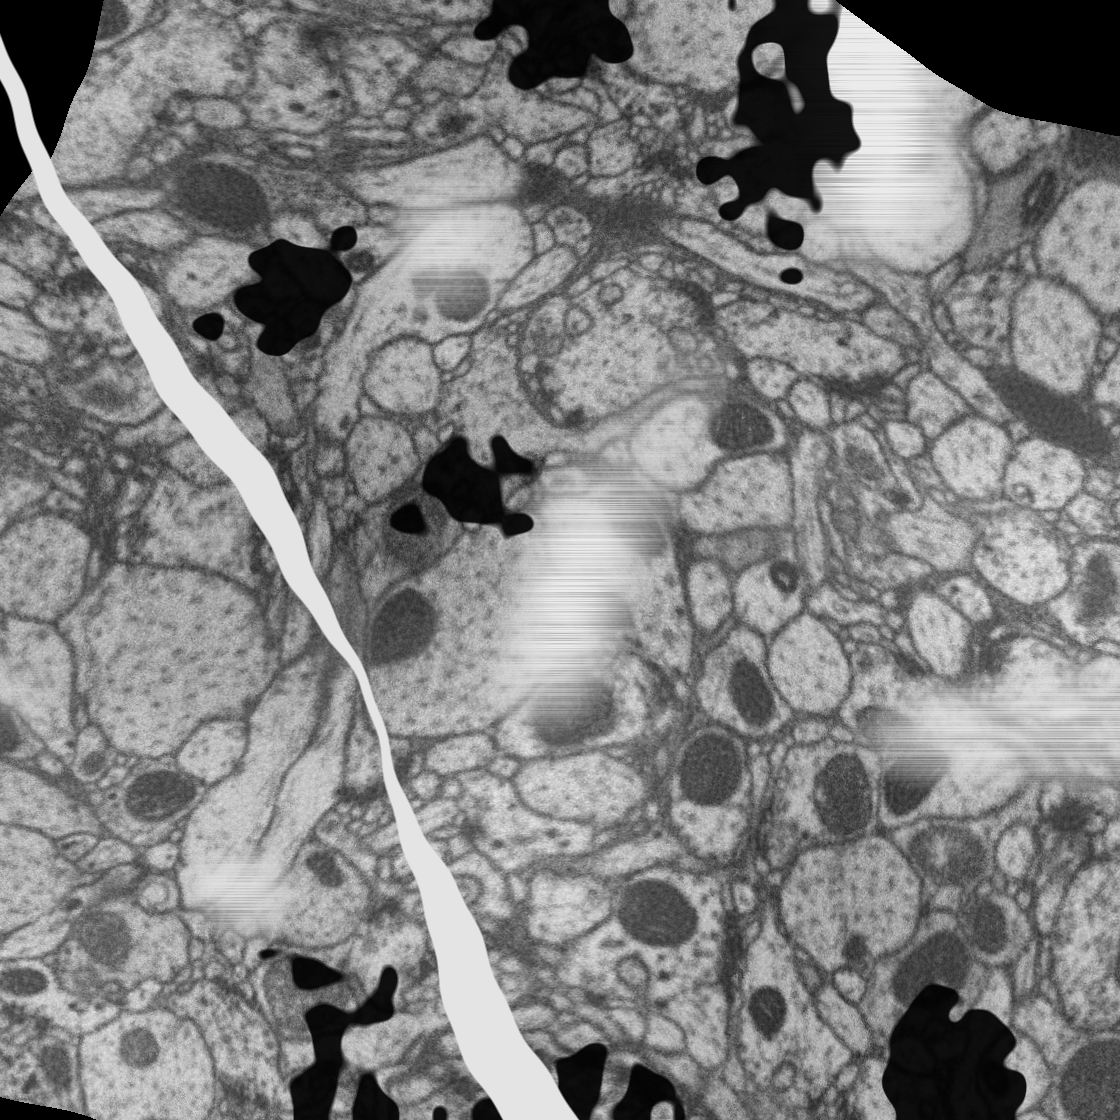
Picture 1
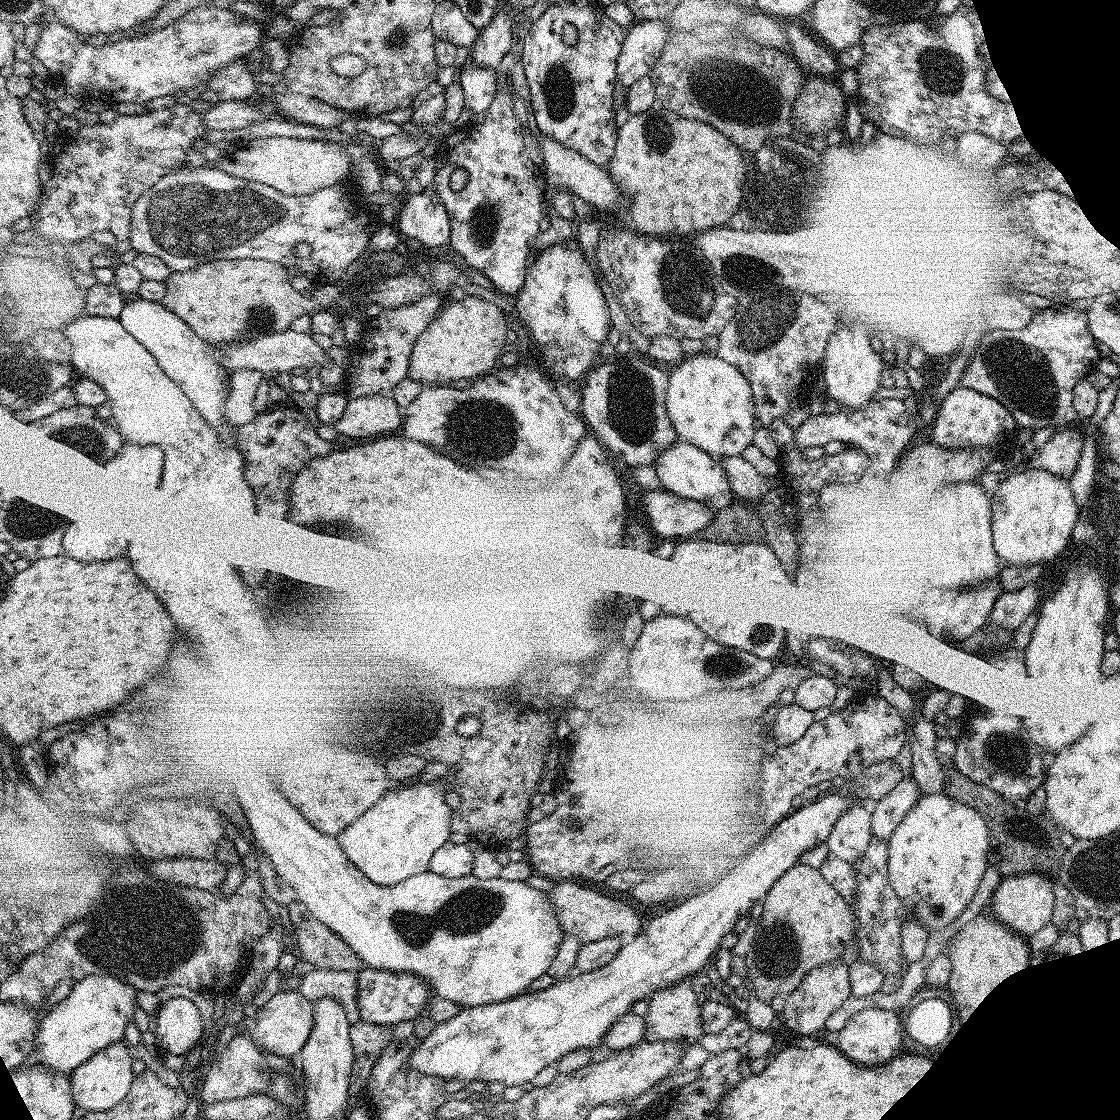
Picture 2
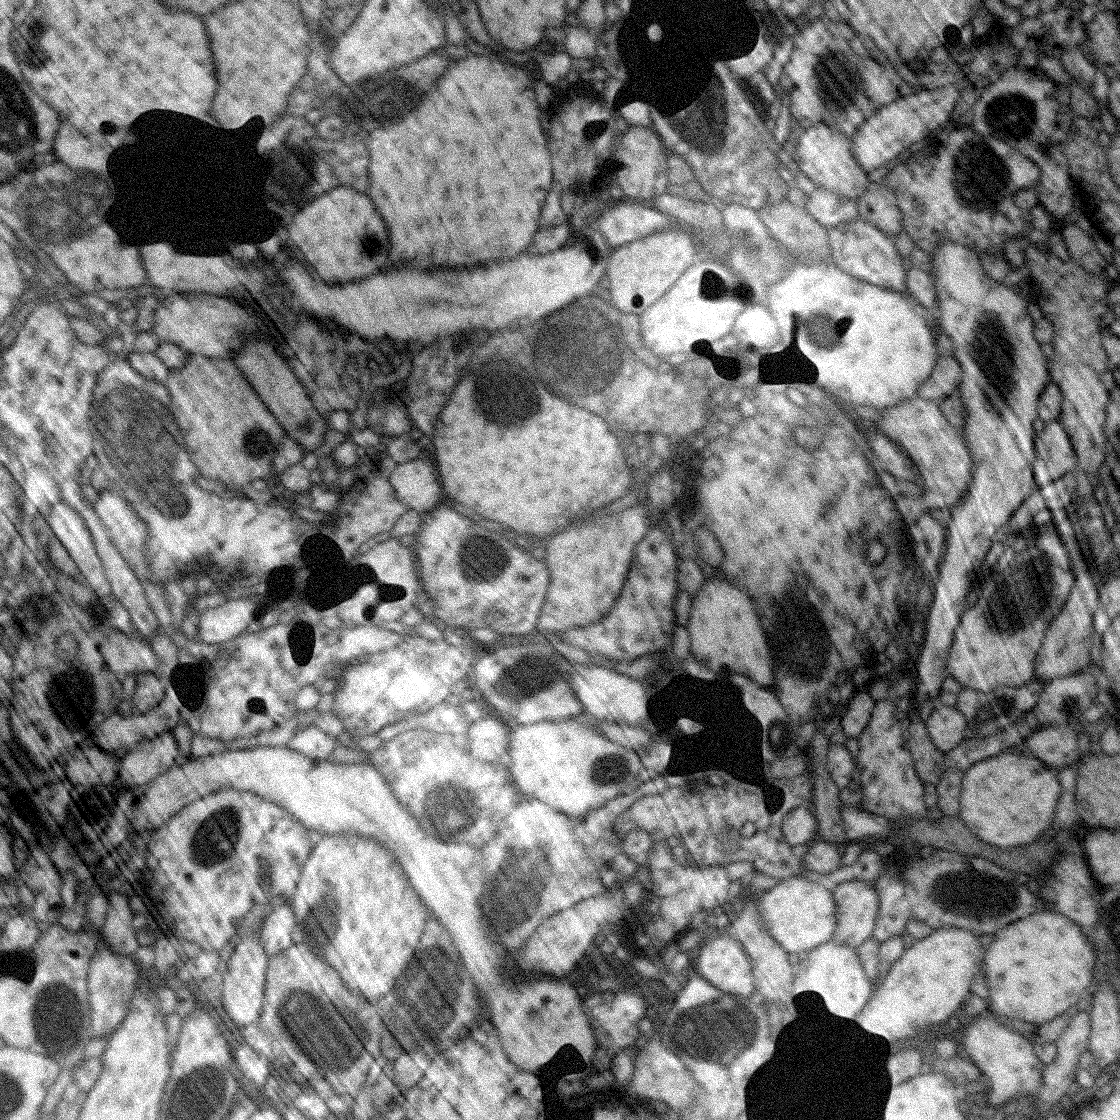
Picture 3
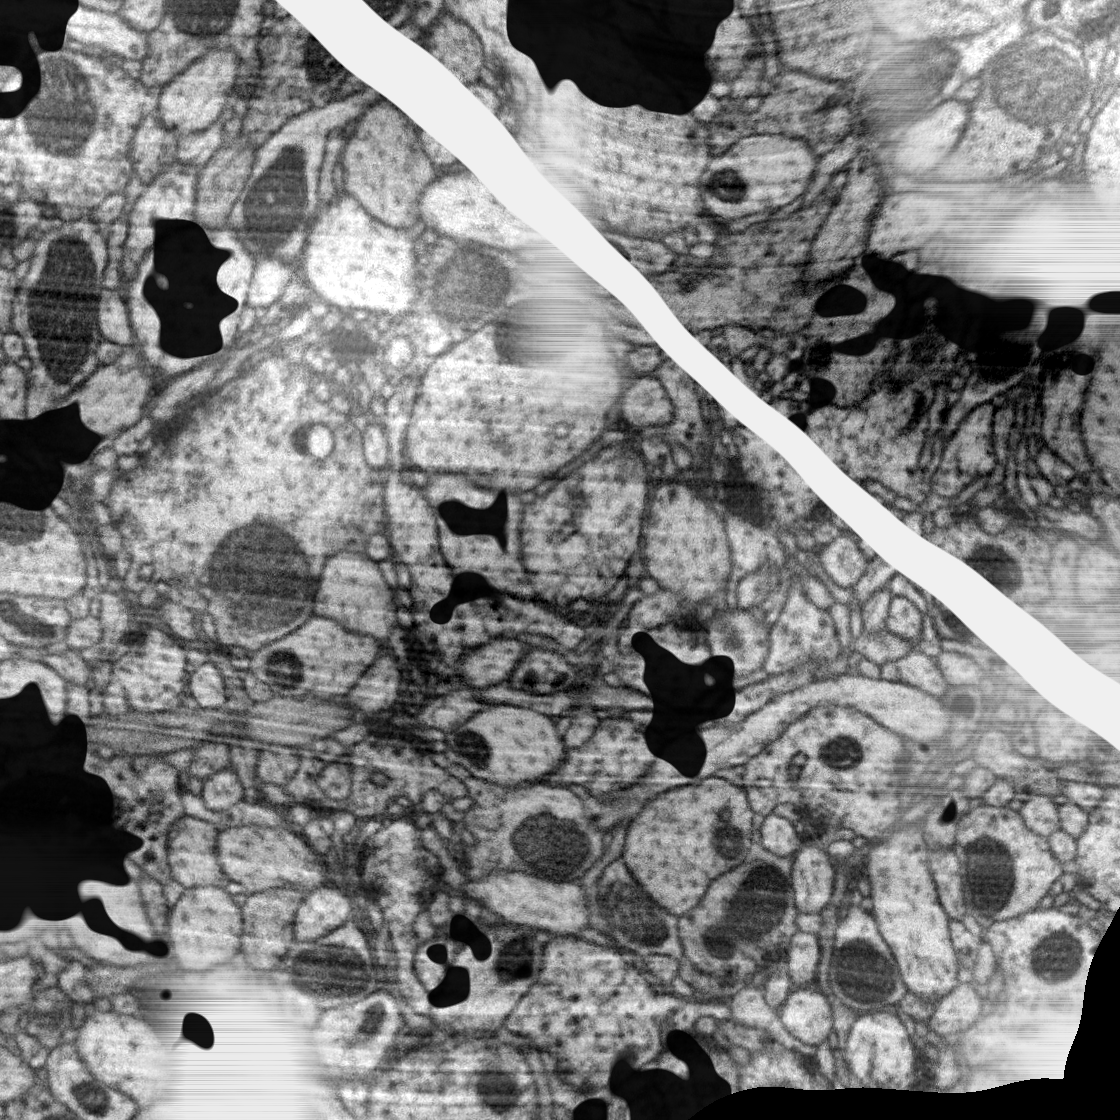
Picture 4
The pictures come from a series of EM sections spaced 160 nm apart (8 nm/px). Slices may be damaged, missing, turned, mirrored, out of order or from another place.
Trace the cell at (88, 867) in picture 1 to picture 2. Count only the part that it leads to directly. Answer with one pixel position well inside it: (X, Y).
(65, 396)

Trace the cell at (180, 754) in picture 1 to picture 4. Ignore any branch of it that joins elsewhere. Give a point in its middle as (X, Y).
(758, 175)

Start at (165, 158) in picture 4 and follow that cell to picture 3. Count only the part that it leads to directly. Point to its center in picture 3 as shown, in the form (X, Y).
(878, 208)

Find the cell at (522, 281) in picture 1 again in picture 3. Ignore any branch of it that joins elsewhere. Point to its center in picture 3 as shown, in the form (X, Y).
(918, 427)

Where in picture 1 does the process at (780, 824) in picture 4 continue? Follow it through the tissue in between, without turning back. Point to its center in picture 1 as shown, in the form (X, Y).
(850, 986)

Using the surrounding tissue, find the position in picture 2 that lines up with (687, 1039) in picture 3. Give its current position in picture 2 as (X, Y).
(1002, 347)

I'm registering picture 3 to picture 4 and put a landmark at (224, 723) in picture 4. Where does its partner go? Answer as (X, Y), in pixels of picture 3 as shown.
(821, 801)

